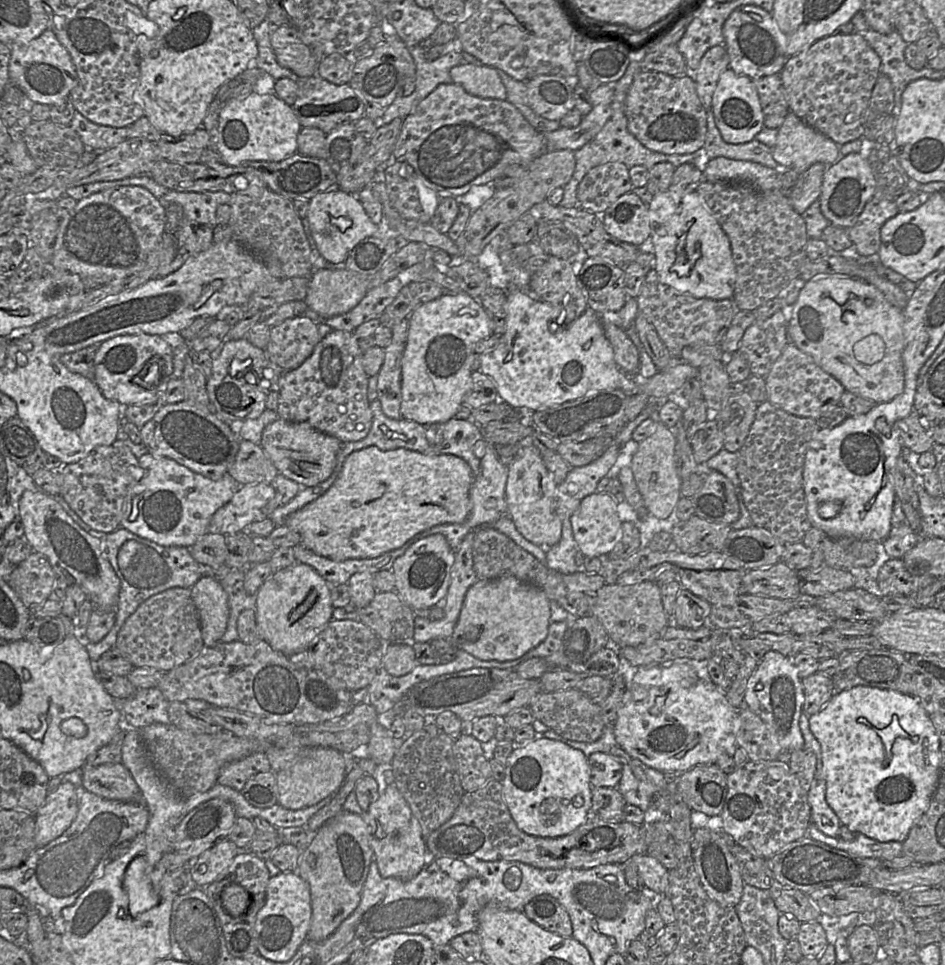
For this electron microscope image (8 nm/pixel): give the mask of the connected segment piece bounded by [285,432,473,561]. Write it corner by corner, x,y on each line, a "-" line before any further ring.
387,432
386,434
383,434
383,436
389,439
389,446
393,446
393,448
399,448
389,451
381,451
375,446
369,446
364,449
352,452
345,459
341,472
332,486
316,500
308,503
287,517
285,526
299,533
301,536
302,546
320,556
327,557
334,561
342,561
346,559
372,559
391,550
400,548
418,533
430,529
436,525
446,523
459,524
463,523
467,519
471,511
469,492
473,481
473,474
470,466
466,461
452,454
424,455
417,451
405,449
409,447
408,444
406,445
406,443
411,441
412,438
409,437
409,435
405,436
404,433
397,432
397,434
393,434
392,432

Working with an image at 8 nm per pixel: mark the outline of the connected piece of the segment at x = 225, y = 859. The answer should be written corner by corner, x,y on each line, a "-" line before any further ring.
222,839
213,847
207,849
194,860
188,862
192,878
197,887
205,888
216,881
231,865
235,856
242,852
228,839

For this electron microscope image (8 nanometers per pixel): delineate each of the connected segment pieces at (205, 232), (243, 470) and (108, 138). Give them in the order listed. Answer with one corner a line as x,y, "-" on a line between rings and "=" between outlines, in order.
148,175
128,177
116,181
101,181
94,182
90,184
85,184
81,186
76,186
67,189
65,195
79,201
83,198
86,198
94,193
98,193
107,189
113,189
123,186
140,186
147,189
152,195
157,199
161,200
164,205
168,204
178,204
181,206
183,211
183,217
181,224
177,231
175,232
175,237
177,240
177,250
174,260
163,269
160,269
158,277
165,277
170,273
175,272
183,266
183,264
190,257
196,256
203,251
208,250
213,242
213,231
217,224
216,219
216,210
218,206
223,204
228,204
230,201
231,195
222,191
217,192
179,192
179,191
170,191
164,186
158,184
153,180
152,177
=
241,440
233,465
228,473
240,485
271,483
278,471
260,445
=
75,111
70,126
77,132
83,144
94,152
113,148
127,139
127,127
115,128
99,125

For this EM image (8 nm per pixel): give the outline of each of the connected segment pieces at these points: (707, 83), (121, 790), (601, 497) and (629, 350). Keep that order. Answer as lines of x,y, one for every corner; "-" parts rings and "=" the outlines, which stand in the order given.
723,44
708,49
700,60
699,66
692,73
696,93
705,110
712,104
720,74
729,68
729,56
=
121,763
99,766
84,765
81,769
82,787
109,800
133,802
140,789
129,770
=
595,492
581,500
570,521
573,537
584,556
607,556
618,542
622,521
617,506
618,503
607,492
=
602,319
604,333
612,345
614,361
627,374
636,374
639,368
639,352
626,332
610,322

